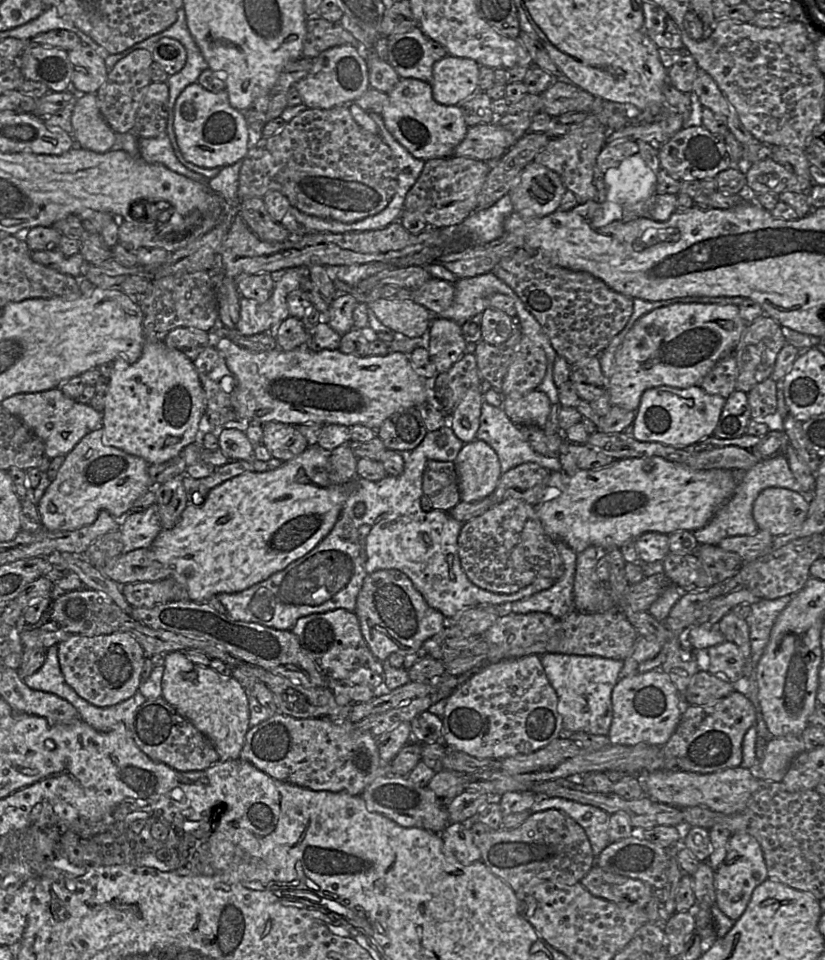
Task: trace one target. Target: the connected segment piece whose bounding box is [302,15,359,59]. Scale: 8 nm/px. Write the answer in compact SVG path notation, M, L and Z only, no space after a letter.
M319 15L307 19L307 34L302 56L315 59L323 51L345 44L357 49L359 42L340 22L330 22Z

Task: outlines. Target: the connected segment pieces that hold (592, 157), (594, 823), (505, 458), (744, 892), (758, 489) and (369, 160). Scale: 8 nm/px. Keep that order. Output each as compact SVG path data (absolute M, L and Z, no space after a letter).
M588 115L582 123L574 126L567 134L551 138L534 161L556 172L566 189L575 194L578 204L589 200L597 201L598 192L594 185L594 171L597 157L607 143L608 132L609 130L595 115Z
M560 797L538 798L530 812L532 814L549 809L566 813L585 830L596 862L596 857L611 843L608 835L611 815L598 807Z
M482 403L480 426L476 439L490 445L496 452L502 474L523 464L536 463L550 472L562 471L558 458L546 457L535 452L524 438L520 426L513 423L502 407Z
M747 833L730 836L727 853L714 873L716 905L732 921L736 921L745 911L753 890L768 878L766 863L758 841Z
M784 454L761 461L744 471L743 478L730 500L714 514L704 527L693 532L697 542L717 546L722 539L727 537L756 534L759 529L753 518L753 504L758 495L769 487L786 488L802 494L802 487L794 477Z
M348 105L335 106L329 109L307 108L286 123L280 132L270 137L262 136L254 146L248 149L242 159L242 166L239 171L238 199L239 203L241 203L241 201L252 197L263 198L268 191L276 190L286 196L292 207L305 214L350 224L374 216L384 210L397 190L397 179L398 166L392 151L380 136L369 133L355 122L348 109Z

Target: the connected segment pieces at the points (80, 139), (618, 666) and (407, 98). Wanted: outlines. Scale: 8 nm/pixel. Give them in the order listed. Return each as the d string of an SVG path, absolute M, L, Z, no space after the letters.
M77 94L72 105L72 137L81 148L97 153L112 149L115 132L104 120L98 105L96 94Z
M547 652L541 655L546 676L558 696L563 734L585 732L608 735L613 719L612 691L620 679L624 660L591 655Z
M400 78L388 92L388 101L381 112L386 129L415 158L427 161L453 155L455 147L465 138L468 125L460 105L442 105L432 97L430 83Z

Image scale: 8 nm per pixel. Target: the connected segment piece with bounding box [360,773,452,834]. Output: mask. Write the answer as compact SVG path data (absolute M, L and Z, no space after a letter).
M388 774L377 777L360 795L371 812L379 813L405 828L417 827L440 834L450 823L447 806L428 787L418 787L407 776Z

